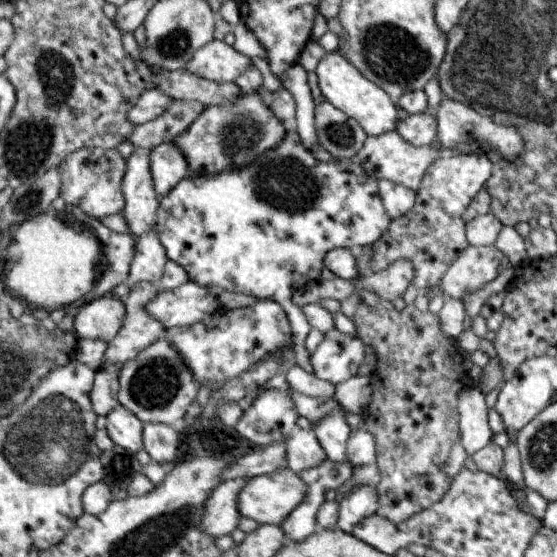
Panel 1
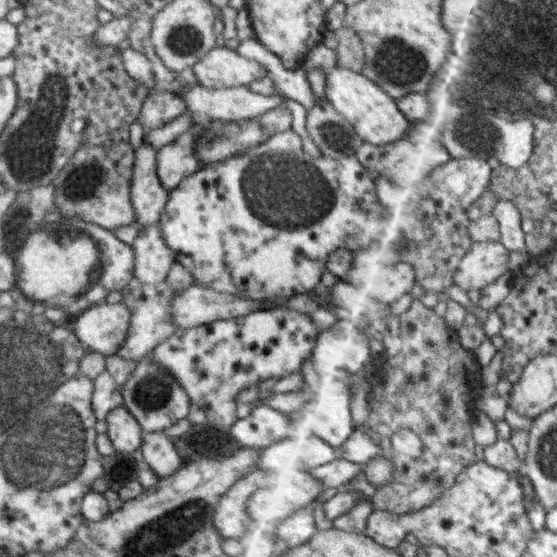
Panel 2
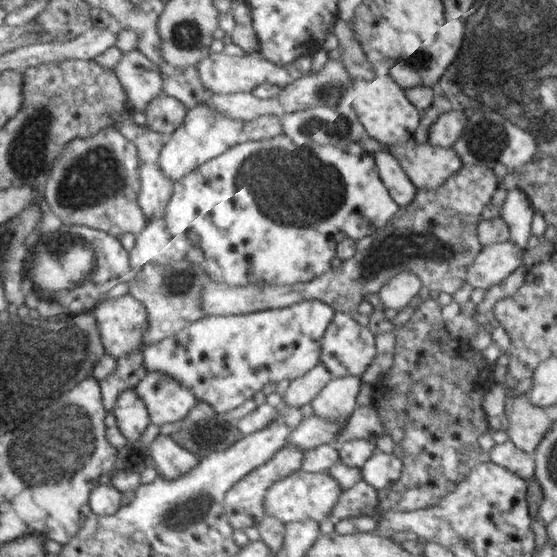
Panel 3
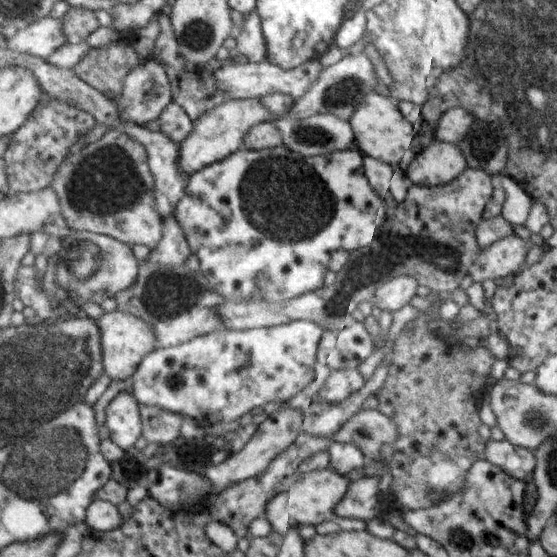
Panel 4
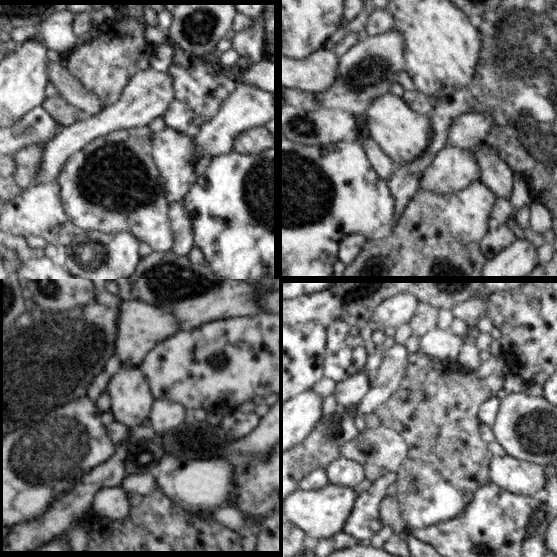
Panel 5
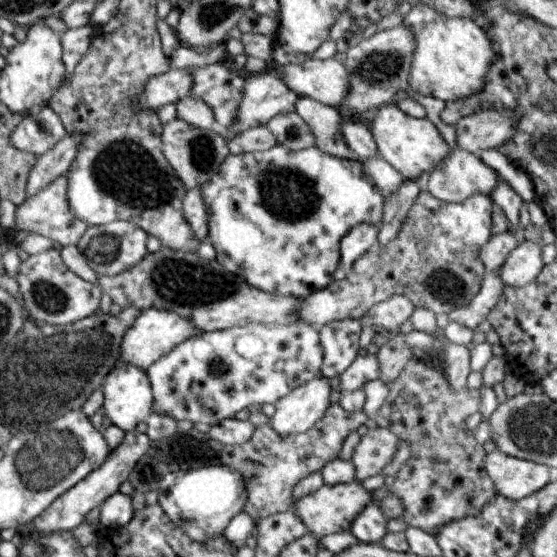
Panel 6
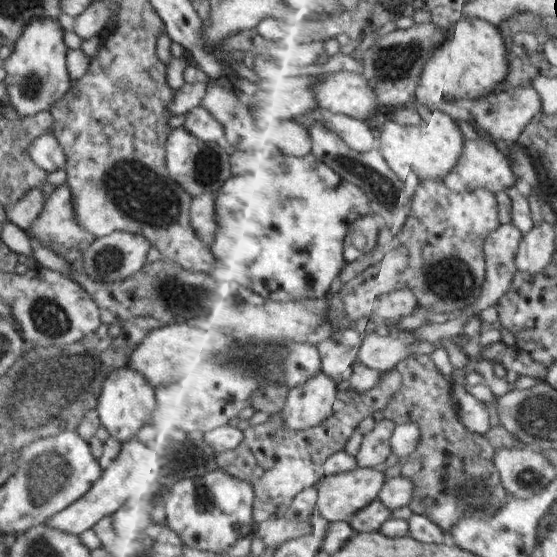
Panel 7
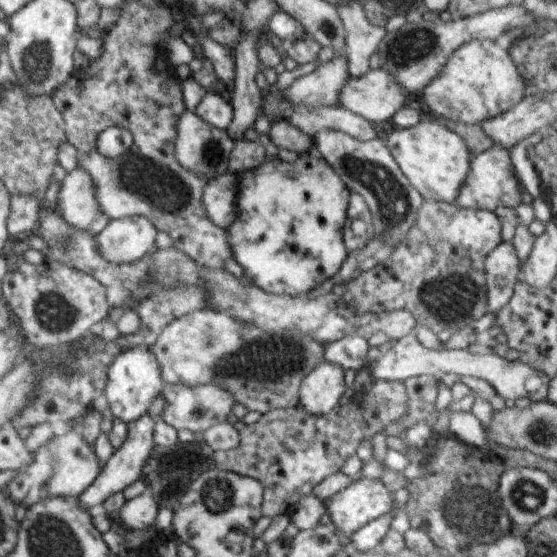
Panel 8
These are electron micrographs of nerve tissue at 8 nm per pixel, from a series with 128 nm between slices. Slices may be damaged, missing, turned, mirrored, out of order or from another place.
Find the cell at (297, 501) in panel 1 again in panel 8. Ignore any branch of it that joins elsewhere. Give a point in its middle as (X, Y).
(363, 501)

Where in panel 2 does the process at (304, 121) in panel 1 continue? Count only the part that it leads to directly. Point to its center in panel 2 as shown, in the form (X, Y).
(293, 84)

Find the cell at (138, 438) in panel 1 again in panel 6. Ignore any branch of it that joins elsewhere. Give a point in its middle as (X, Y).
(128, 395)

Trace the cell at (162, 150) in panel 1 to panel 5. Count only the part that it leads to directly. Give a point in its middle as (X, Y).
(249, 107)

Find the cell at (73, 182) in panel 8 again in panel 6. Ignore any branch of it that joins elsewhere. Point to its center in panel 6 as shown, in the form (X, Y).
(48, 213)

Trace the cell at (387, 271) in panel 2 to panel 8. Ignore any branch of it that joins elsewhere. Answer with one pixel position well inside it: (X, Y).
(17, 136)

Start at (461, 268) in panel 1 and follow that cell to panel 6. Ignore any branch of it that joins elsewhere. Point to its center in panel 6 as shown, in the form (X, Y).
(522, 267)

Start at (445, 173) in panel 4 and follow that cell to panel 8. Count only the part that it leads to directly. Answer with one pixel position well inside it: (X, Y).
(492, 182)

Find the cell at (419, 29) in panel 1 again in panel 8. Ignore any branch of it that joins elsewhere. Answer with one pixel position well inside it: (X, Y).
(480, 82)

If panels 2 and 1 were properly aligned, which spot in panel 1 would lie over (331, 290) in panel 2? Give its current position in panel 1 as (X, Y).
(332, 286)

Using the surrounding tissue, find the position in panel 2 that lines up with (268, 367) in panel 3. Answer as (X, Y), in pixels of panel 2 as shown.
(261, 376)

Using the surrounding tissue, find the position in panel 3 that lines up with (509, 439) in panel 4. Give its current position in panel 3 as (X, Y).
(513, 443)

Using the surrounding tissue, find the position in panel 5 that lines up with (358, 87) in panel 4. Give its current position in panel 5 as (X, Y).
(363, 75)

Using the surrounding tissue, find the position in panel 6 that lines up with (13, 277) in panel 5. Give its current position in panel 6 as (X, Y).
(18, 272)

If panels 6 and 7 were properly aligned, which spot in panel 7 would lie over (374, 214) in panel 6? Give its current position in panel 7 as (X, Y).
(373, 219)

